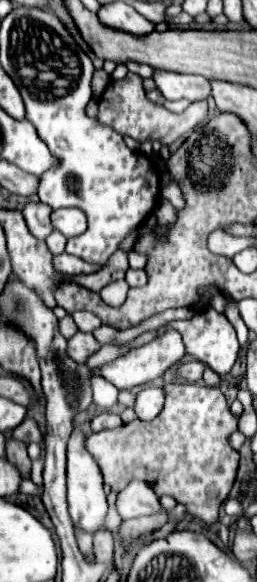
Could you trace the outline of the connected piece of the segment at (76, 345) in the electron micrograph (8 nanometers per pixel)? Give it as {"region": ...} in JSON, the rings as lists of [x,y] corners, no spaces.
{"region":[[[78,331],[72,339],[68,339],[68,355],[78,363],[84,363],[98,349],[100,349],[100,343],[94,339],[92,333]]]}

